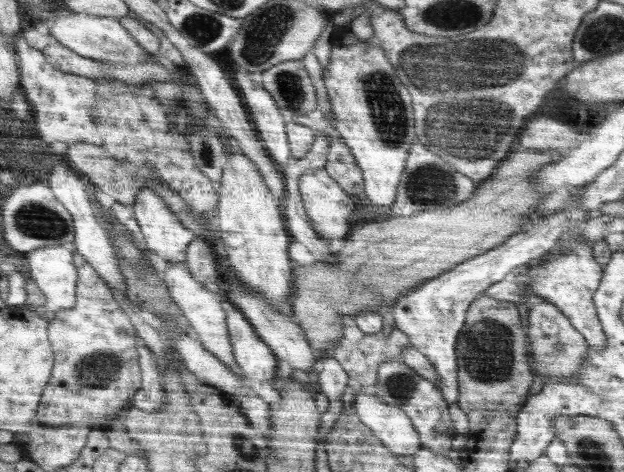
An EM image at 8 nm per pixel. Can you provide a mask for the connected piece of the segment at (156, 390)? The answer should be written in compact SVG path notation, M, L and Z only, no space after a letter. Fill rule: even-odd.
M142 338L138 339L140 368L144 390L139 390L140 398L135 396L134 406L145 412L156 412L165 402L165 392L161 383L161 374L157 366L157 360Z

